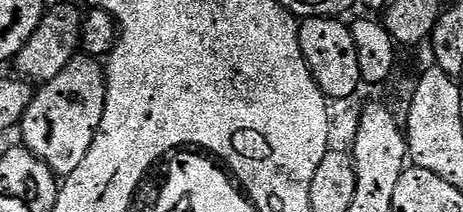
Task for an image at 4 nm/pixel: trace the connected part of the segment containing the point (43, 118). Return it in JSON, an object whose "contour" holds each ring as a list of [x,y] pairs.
{"contour":[[[90,56],[74,59],[61,73],[54,75],[45,85],[32,94],[32,101],[25,109],[18,124],[18,132],[24,145],[33,153],[35,160],[45,161],[60,175],[76,170],[92,142],[92,135],[100,124],[102,93],[106,84],[106,73],[99,60]]]}

